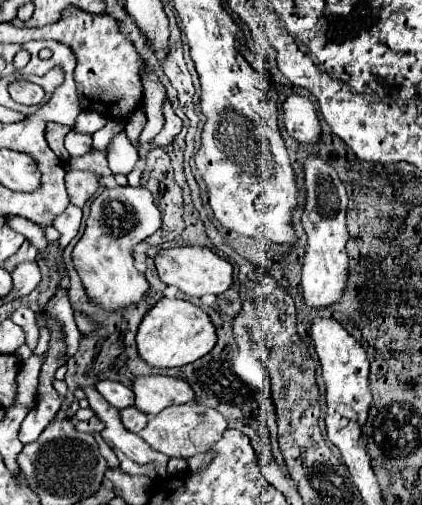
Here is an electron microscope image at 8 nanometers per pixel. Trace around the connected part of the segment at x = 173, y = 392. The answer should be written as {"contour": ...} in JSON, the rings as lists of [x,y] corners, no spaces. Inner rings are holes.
{"contour":[[[140,376],[132,386],[136,394],[136,408],[148,416],[172,404],[186,404],[192,400],[192,390],[186,382],[170,376]]]}

